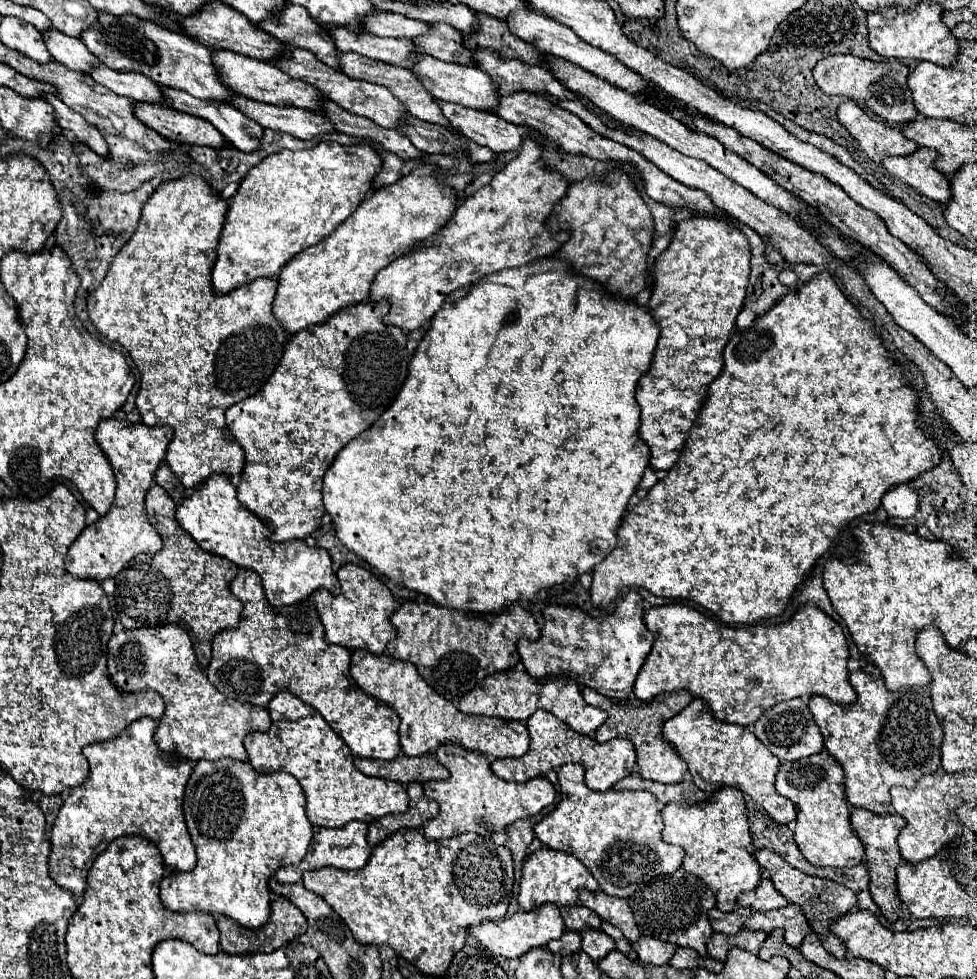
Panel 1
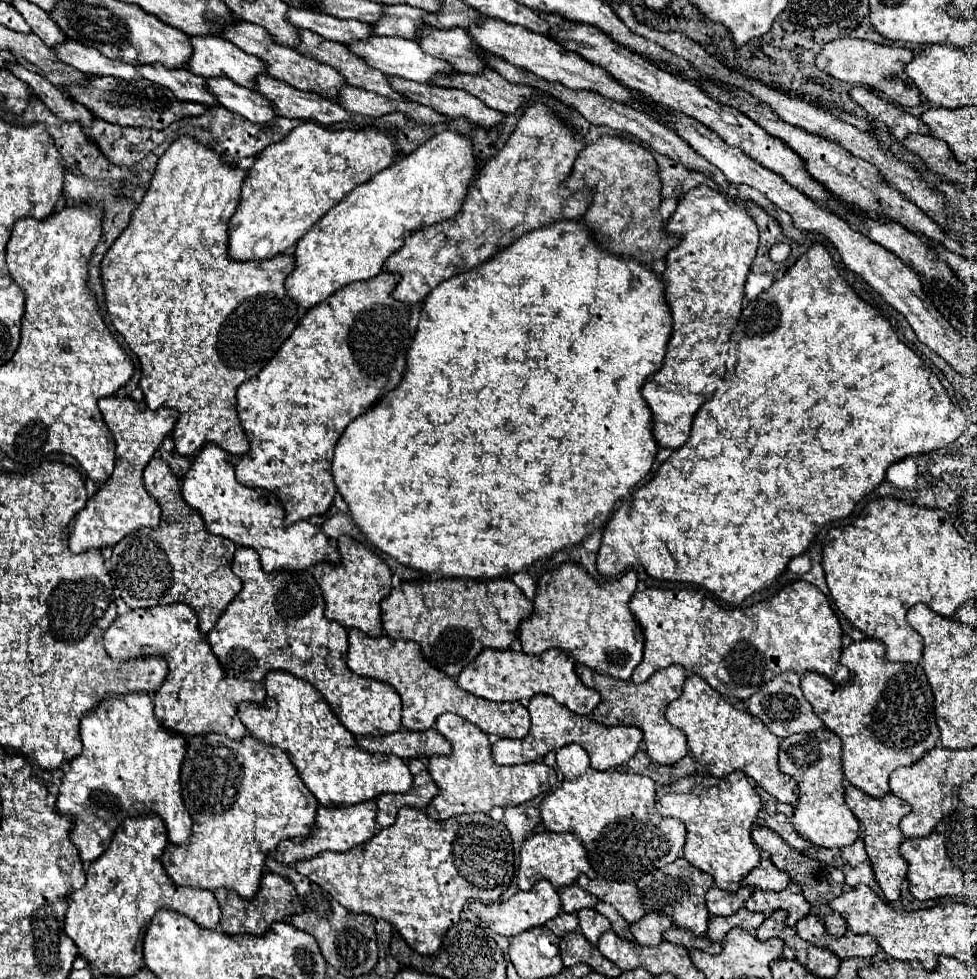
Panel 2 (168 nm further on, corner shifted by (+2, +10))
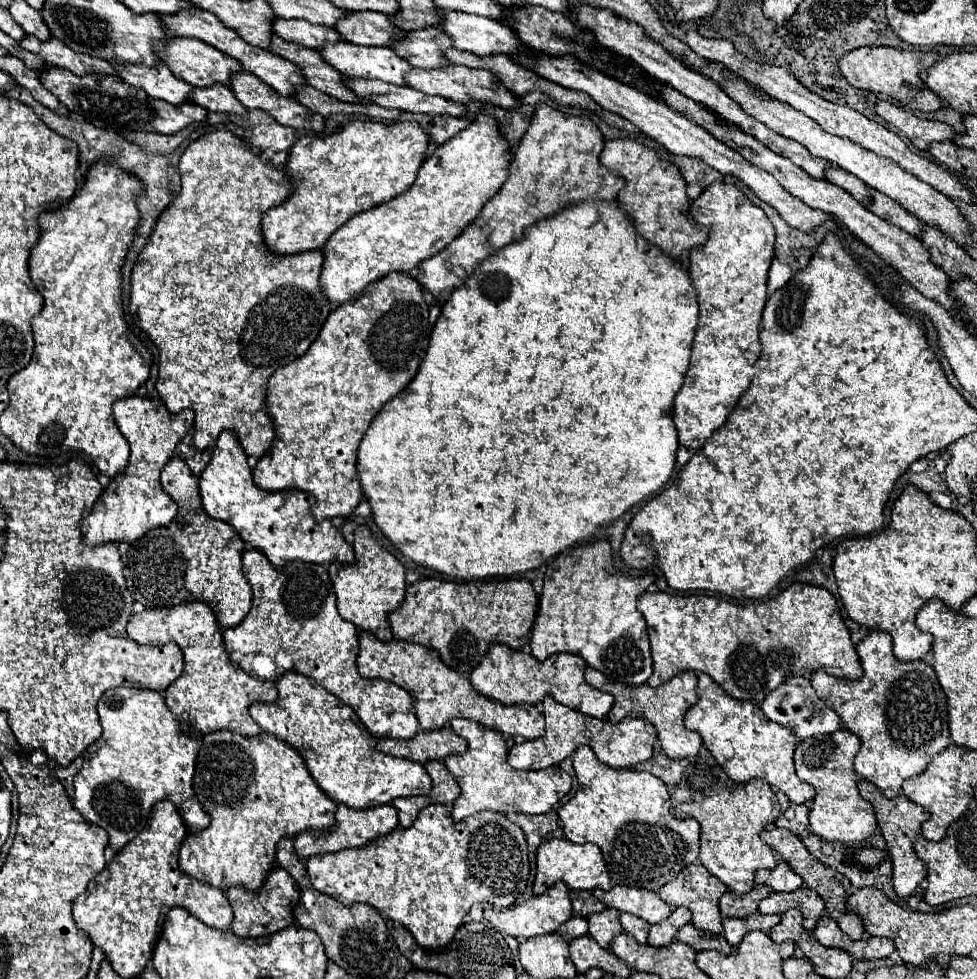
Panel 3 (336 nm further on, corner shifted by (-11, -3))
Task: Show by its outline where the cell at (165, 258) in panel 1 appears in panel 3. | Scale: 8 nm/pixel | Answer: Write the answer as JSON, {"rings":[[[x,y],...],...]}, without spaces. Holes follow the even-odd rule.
{"rings":[[[216,130],[210,132],[206,136],[200,136],[198,140],[194,140],[182,154],[180,164],[180,178],[182,178],[182,190],[180,194],[174,198],[174,202],[170,202],[170,206],[160,214],[146,246],[142,248],[142,252],[138,254],[134,268],[132,268],[132,276],[130,276],[130,314],[134,324],[146,332],[150,336],[150,340],[156,344],[158,354],[160,354],[160,362],[158,362],[158,382],[156,382],[156,390],[162,398],[162,402],[166,404],[166,408],[172,414],[182,412],[184,408],[192,408],[196,414],[196,426],[194,426],[194,446],[198,450],[208,450],[210,446],[216,444],[216,438],[220,432],[230,430],[236,434],[238,444],[242,446],[242,450],[246,452],[246,456],[254,456],[254,458],[262,458],[266,454],[266,450],[272,446],[272,438],[274,438],[274,428],[272,422],[268,418],[268,414],[264,412],[264,390],[266,390],[266,382],[268,378],[282,366],[290,364],[292,360],[300,358],[310,344],[314,342],[314,338],[318,336],[322,324],[326,322],[332,306],[328,304],[328,300],[322,296],[320,292],[320,284],[318,284],[318,276],[320,276],[320,268],[322,268],[322,252],[302,252],[302,254],[294,254],[294,256],[274,256],[268,252],[268,248],[264,246],[262,234],[260,234],[260,218],[266,210],[270,210],[272,206],[280,204],[286,200],[286,196],[292,192],[290,182],[286,180],[284,174],[284,166],[272,166],[268,160],[264,162],[264,158],[260,158],[258,154],[254,154],[250,150],[250,146],[246,146],[240,138],[236,138],[234,134],[226,132],[226,130]]]}

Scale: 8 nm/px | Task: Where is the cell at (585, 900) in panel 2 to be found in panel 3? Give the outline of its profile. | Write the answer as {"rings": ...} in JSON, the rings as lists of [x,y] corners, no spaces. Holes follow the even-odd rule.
{"rings":[[[580,890],[580,892],[570,892],[570,900],[572,900],[572,908],[574,908],[574,916],[582,916],[588,918],[594,912],[602,912],[606,910],[606,906],[602,902],[598,902],[594,898],[594,894],[590,890]]]}

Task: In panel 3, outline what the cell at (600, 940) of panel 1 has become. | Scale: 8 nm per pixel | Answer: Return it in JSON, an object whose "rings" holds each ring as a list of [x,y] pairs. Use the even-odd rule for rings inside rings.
{"rings":[[[604,910],[600,914],[592,914],[588,916],[588,924],[590,924],[590,936],[606,950],[610,948],[612,940],[622,932],[618,922],[618,910]]]}

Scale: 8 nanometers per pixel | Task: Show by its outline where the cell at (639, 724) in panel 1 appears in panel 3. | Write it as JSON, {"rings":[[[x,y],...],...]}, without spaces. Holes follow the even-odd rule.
{"rings":[[[586,668],[586,682],[602,692],[610,692],[614,696],[614,706],[608,712],[608,720],[618,724],[624,718],[644,718],[648,720],[656,732],[658,732],[658,740],[660,746],[664,750],[664,754],[672,760],[680,760],[680,758],[690,758],[696,756],[700,746],[702,746],[702,738],[696,732],[690,732],[684,728],[684,714],[686,710],[698,700],[696,698],[696,672],[688,670],[682,672],[678,676],[674,676],[672,680],[668,680],[666,684],[658,686],[658,688],[650,688],[646,684],[642,686],[622,686],[620,682],[610,682],[604,674],[600,674],[594,668]]]}

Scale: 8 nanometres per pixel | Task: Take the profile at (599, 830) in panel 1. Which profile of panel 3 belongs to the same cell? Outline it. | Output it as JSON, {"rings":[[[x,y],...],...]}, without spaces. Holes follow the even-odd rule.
{"rings":[[[580,746],[574,756],[578,790],[574,798],[558,808],[564,838],[574,844],[598,844],[612,878],[612,884],[636,886],[658,892],[678,872],[698,862],[700,826],[696,820],[678,820],[670,812],[666,784],[638,770],[614,770],[598,762],[588,746]]]}

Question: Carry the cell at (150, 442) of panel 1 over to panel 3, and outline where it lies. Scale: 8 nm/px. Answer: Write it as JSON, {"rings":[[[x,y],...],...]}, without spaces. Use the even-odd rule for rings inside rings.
{"rings":[[[130,396],[114,402],[112,406],[116,424],[130,444],[130,462],[110,486],[102,492],[94,504],[92,514],[82,522],[82,538],[86,546],[100,546],[108,542],[138,540],[148,530],[168,526],[176,516],[174,500],[160,486],[160,472],[166,462],[174,456],[176,444],[188,434],[194,424],[194,412],[182,410],[180,414],[170,414],[166,406],[158,400]]]}

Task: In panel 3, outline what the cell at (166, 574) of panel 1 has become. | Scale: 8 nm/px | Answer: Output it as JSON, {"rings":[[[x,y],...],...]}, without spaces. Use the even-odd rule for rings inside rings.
{"rings":[[[174,456],[164,466],[160,482],[162,482],[164,492],[178,504],[178,514],[170,526],[150,530],[150,534],[144,534],[138,542],[130,544],[130,550],[124,556],[124,578],[126,578],[128,590],[132,592],[134,600],[142,602],[148,610],[178,606],[178,604],[186,604],[186,602],[194,602],[194,600],[206,602],[214,610],[218,624],[222,628],[238,626],[252,606],[252,588],[242,574],[244,542],[238,538],[238,532],[230,524],[226,524],[222,520],[214,520],[206,514],[206,510],[202,510],[198,482],[190,474],[188,466],[178,456]]]}

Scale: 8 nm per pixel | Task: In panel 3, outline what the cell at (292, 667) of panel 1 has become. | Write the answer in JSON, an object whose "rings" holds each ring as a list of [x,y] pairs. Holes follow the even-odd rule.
{"rings":[[[246,550],[242,556],[242,570],[248,578],[254,598],[252,598],[252,610],[248,616],[234,628],[228,628],[224,632],[224,644],[228,650],[228,656],[234,664],[240,664],[240,668],[248,674],[254,674],[252,670],[252,656],[254,652],[268,652],[280,674],[286,672],[300,672],[312,680],[316,680],[322,688],[326,688],[330,694],[334,694],[340,702],[354,708],[356,716],[362,720],[366,730],[376,738],[412,738],[418,732],[418,720],[412,706],[410,694],[386,680],[366,680],[356,670],[356,656],[358,656],[358,632],[352,622],[346,622],[338,616],[336,610],[336,594],[328,576],[326,566],[306,566],[306,562],[294,562],[290,570],[274,570],[270,566],[270,560],[260,550]]]}

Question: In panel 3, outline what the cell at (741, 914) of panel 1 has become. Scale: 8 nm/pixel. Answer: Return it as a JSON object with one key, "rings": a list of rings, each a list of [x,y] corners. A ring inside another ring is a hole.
{"rings":[[[758,886],[754,888],[750,894],[734,894],[734,892],[726,892],[720,898],[720,912],[724,918],[746,918],[758,912],[758,904],[762,898],[768,896],[768,888],[766,886]]]}

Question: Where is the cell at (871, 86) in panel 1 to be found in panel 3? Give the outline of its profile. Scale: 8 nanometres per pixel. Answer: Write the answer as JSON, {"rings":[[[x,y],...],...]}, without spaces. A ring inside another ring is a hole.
{"rings":[[[856,48],[848,52],[846,58],[840,58],[838,68],[846,82],[858,90],[872,90],[882,92],[894,98],[900,106],[908,110],[922,110],[934,112],[942,106],[942,100],[920,80],[920,70],[932,66],[936,62],[936,52],[918,52],[918,50],[896,50],[896,48]]]}

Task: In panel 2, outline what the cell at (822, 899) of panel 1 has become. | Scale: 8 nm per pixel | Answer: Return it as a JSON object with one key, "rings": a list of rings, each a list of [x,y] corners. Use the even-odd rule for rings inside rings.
{"rings":[[[755,827],[755,829],[751,831],[751,837],[753,837],[753,841],[755,841],[755,845],[757,845],[759,849],[763,849],[765,853],[769,853],[769,857],[771,857],[771,861],[775,863],[777,869],[789,873],[791,879],[797,881],[797,883],[803,887],[803,895],[805,895],[805,899],[807,899],[809,905],[811,905],[811,913],[813,913],[813,915],[819,915],[819,917],[827,923],[827,931],[829,931],[833,937],[845,935],[845,931],[847,931],[845,919],[843,919],[837,911],[833,911],[833,909],[829,907],[829,901],[843,893],[843,883],[845,883],[845,881],[843,881],[843,873],[841,873],[839,869],[835,869],[835,867],[829,867],[829,865],[825,865],[825,863],[821,863],[821,861],[809,859],[809,857],[805,857],[803,853],[795,851],[793,847],[789,847],[789,845],[787,845],[773,829],[769,829],[769,827]]]}

